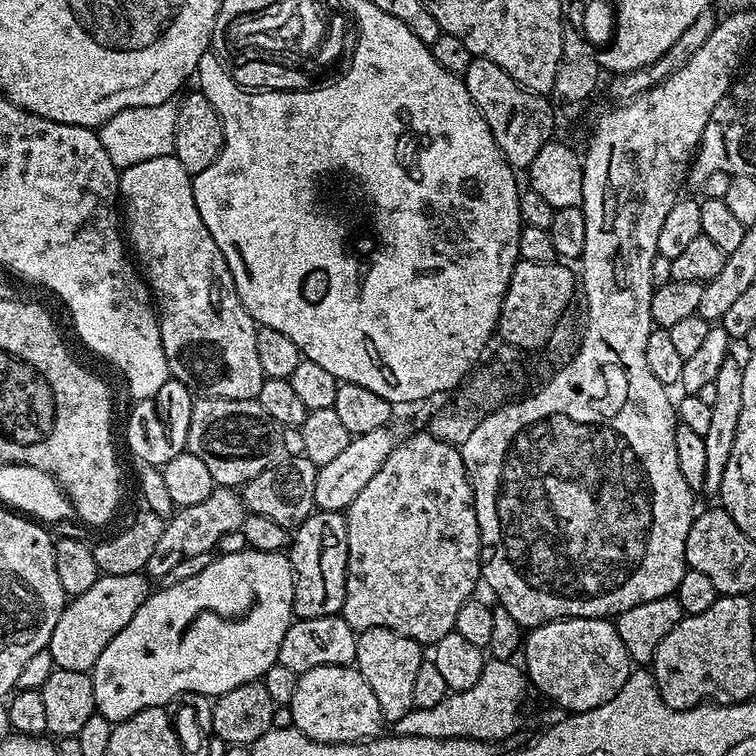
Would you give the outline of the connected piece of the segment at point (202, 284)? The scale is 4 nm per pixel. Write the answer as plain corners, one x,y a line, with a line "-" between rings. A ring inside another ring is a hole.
175,154
138,162
120,172
120,200
127,243
142,269
160,318
169,377
208,398
255,400
266,379
258,363
258,325
242,306
230,266
226,266
218,242
214,242
206,222
202,222
202,214
198,214
190,173
-
178,344
192,346
182,348
182,354
-
186,354
192,354
188,368
-
194,354
212,356
218,366
202,364
198,368
194,364
200,362
194,362

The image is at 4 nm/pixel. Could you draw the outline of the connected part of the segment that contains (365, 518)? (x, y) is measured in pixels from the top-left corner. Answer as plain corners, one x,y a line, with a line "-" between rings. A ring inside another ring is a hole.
420,430
413,436
405,435
396,449
382,462
378,474
366,482
366,486
354,498
354,502
346,509
346,542
348,543
348,565
346,566
346,598
342,615
350,627
363,630
372,627
389,628
406,638
414,639
421,646
431,646
450,634
456,626
458,610
468,600
473,599
476,583
482,580
482,565
480,562
480,531
478,518
472,505
472,483
464,472
464,463
460,457
460,449
455,444
438,442
427,430

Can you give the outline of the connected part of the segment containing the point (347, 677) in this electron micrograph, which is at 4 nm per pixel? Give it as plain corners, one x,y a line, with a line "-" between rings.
314,666
296,677
290,705
291,727
318,744
359,744
381,735
385,727
374,691
355,666

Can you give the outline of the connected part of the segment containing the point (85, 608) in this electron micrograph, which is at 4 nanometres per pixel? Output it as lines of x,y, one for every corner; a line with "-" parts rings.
138,572
117,576
101,575
94,586
86,590
86,594
71,597
64,605
58,626
54,626
54,634
47,646
55,667
91,673
102,650
110,646
113,636
117,636
126,622
130,622
130,618
134,618
134,614
138,614
140,607
147,602
150,595
148,583
149,577

